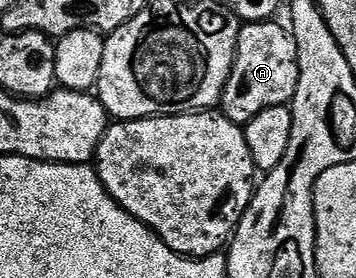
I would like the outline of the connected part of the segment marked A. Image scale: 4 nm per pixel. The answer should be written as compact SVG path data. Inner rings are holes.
M277 20L251 21L243 24L238 32L238 46L234 52L232 71L226 80L220 102L221 112L232 123L246 126L249 121L256 119L260 111L277 105L289 106L294 100L294 92L298 86L298 48L294 42L294 35L285 24L277 25Z

